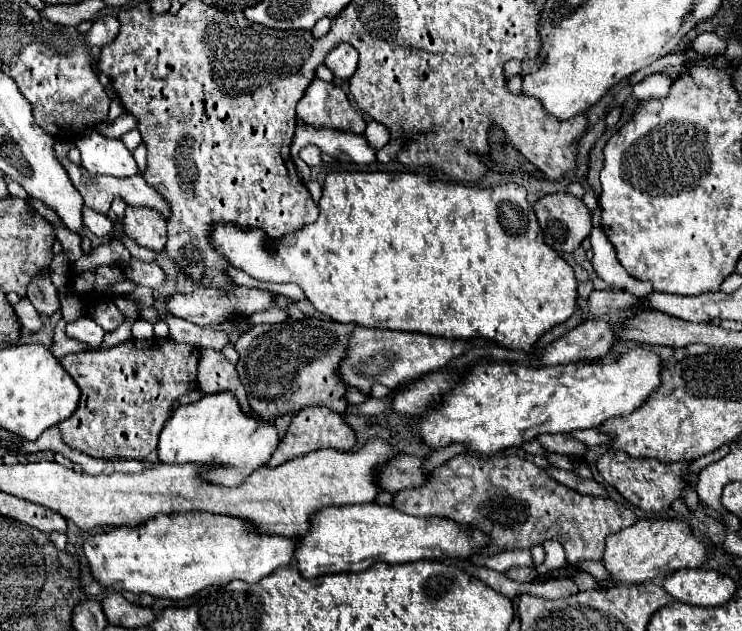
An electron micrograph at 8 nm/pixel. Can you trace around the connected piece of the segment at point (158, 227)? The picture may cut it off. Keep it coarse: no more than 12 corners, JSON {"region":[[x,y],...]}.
{"region":[[128,207],[124,233],[162,251],[166,221],[156,209]]}

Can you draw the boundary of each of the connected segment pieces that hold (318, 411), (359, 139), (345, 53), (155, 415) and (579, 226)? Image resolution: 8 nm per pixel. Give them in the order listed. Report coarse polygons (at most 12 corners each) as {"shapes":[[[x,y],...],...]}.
{"shapes":[[[326,407],[292,415],[268,465],[324,447],[350,451],[354,431]],[[296,127],[292,155],[308,143],[338,161],[376,161],[364,135]],[[340,43],[324,63],[338,79],[350,79],[358,51]],[[128,339],[70,353],[64,443],[142,461],[198,391],[200,349]],[[570,193],[532,203],[546,243],[574,253],[592,231]]]}

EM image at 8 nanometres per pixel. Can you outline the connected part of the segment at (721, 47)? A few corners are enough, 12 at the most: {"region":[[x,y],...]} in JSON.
{"region":[[702,33],[692,49],[702,55],[720,55],[726,41],[718,33]]}

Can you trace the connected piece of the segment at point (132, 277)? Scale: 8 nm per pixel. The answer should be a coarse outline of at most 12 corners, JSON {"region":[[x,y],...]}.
{"region":[[134,257],[124,263],[126,279],[156,289],[166,281],[156,263]]}

